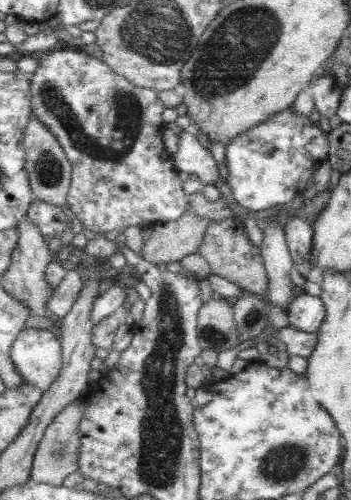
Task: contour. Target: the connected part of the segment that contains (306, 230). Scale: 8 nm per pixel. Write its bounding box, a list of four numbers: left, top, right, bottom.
[285,216,312,279]

